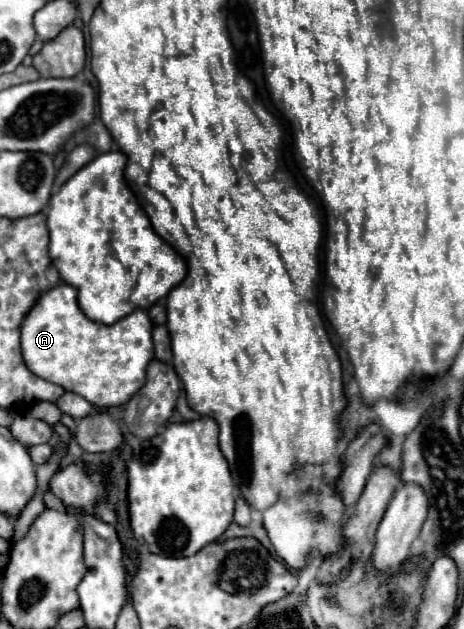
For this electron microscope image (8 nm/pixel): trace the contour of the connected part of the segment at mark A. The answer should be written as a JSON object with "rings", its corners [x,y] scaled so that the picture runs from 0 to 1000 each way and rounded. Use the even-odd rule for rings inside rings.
{"rings":[[[127,452],[101,464],[88,464],[71,490],[50,502],[45,512],[45,566],[54,582],[84,601],[127,610],[144,623],[179,630],[209,649],[265,645],[308,610],[317,579],[330,572],[330,515],[313,493],[291,493],[265,509],[231,518],[192,509],[166,486],[166,461],[149,452]]]}

